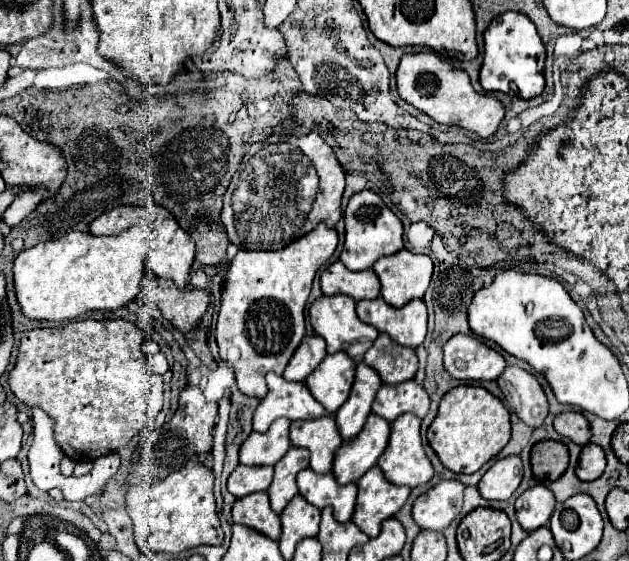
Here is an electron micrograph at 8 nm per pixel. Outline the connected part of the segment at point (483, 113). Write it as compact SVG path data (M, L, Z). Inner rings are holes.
M434 51L404 53L396 71L396 83L398 93L406 103L424 111L442 125L464 127L482 139L490 137L504 119L504 105L498 99L476 93L470 85L468 73L452 67L450 61L444 61Z

